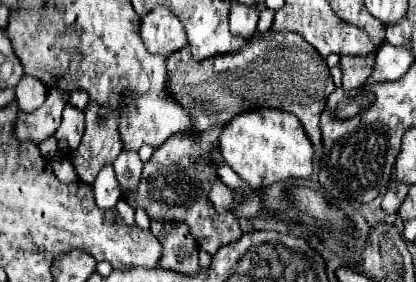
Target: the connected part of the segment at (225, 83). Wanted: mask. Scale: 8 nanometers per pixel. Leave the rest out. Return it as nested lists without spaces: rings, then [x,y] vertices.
[[[291,32],[253,34],[247,46],[235,54],[219,54],[219,58],[207,58],[207,62],[195,62],[189,48],[181,48],[167,58],[167,92],[179,102],[187,112],[191,112],[191,122],[195,130],[209,130],[217,124],[231,122],[237,114],[277,108],[295,114],[307,136],[315,146],[315,158],[323,156],[323,142],[319,130],[319,116],[325,108],[329,92],[335,90],[329,66],[325,58]]]

